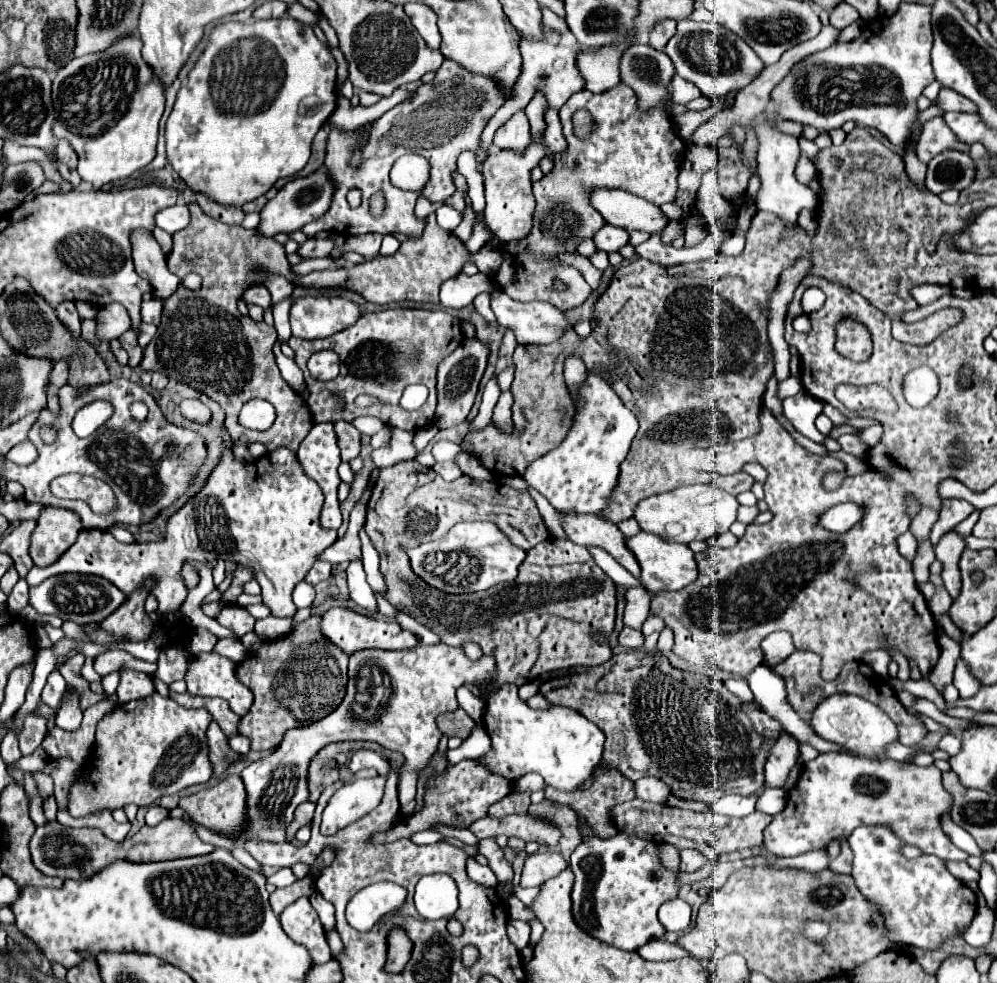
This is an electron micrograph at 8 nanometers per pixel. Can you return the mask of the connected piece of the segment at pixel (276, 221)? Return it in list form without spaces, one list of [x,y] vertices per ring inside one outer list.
[[[323,165],[317,171],[313,171],[307,177],[297,177],[291,179],[285,187],[279,189],[279,193],[267,201],[267,205],[261,211],[261,225],[259,225],[259,233],[261,235],[269,235],[273,237],[275,233],[289,233],[289,231],[297,231],[303,225],[319,219],[321,215],[327,213],[329,205],[331,205],[331,197],[333,197],[333,179],[329,175],[329,169]]]

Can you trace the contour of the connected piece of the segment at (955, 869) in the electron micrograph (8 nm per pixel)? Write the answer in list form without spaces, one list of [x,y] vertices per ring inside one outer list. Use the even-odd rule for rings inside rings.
[[[945,862],[948,871],[960,881],[968,883],[970,881],[978,881],[980,873],[972,869],[966,862]]]

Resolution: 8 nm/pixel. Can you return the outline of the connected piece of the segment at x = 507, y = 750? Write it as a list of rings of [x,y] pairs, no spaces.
[[[509,683],[489,699],[485,725],[493,741],[493,751],[481,759],[491,771],[497,771],[511,781],[535,771],[543,775],[547,785],[553,785],[561,791],[575,791],[585,777],[589,777],[591,769],[601,759],[605,743],[603,731],[579,711],[561,705],[549,711],[529,709],[527,703],[519,699],[517,687]]]

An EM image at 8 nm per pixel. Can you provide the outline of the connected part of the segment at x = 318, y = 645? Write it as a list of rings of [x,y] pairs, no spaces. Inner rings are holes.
[[[311,615],[291,633],[263,641],[257,651],[251,651],[247,659],[237,665],[237,679],[249,687],[255,697],[249,713],[239,721],[239,733],[251,739],[251,751],[275,749],[285,731],[323,719],[341,703],[345,695],[349,655],[325,639],[319,623],[321,615]],[[285,665],[287,681],[283,683]],[[279,691],[283,691],[283,695]]]

